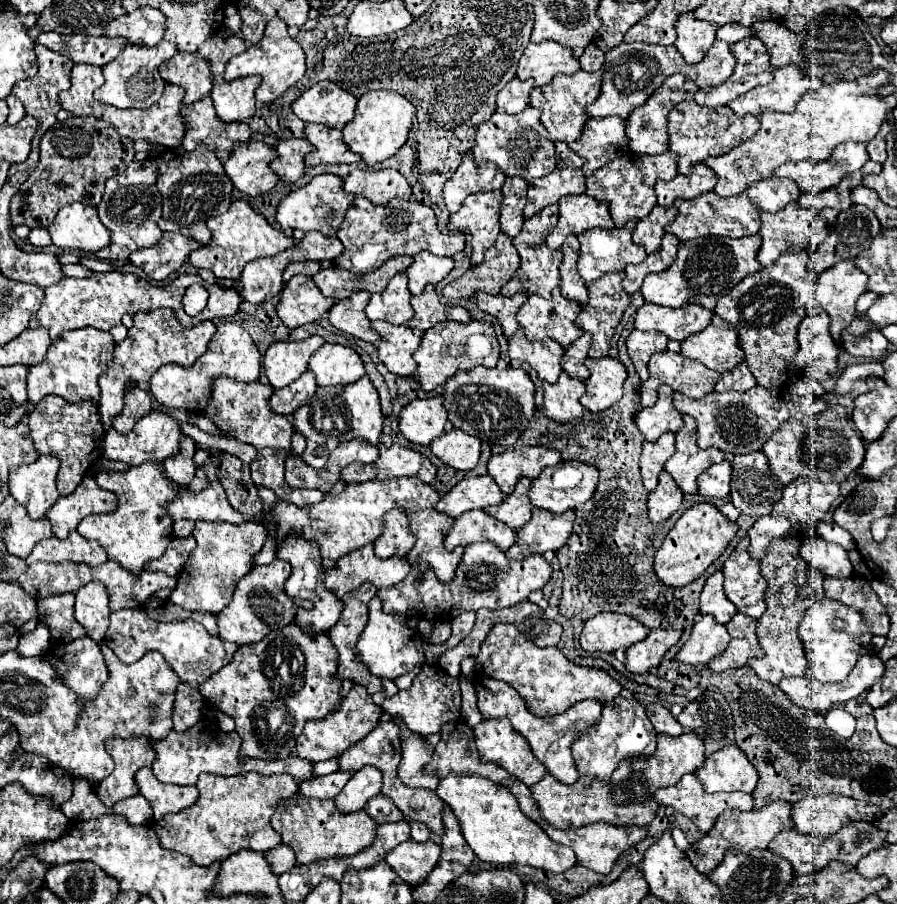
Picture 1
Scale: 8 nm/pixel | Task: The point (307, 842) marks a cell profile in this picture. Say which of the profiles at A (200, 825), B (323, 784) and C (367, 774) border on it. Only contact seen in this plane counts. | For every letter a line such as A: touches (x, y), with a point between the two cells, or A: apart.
A: touches (273, 814)
B: touches (314, 797)
C: touches (344, 811)

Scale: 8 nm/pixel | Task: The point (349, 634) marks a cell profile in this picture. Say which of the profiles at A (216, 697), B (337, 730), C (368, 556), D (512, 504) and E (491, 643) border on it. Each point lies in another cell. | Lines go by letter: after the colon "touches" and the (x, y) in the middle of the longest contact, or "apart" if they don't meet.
A: touches (337, 657)
B: touches (364, 688)
C: touches (359, 586)
D: apart
E: apart

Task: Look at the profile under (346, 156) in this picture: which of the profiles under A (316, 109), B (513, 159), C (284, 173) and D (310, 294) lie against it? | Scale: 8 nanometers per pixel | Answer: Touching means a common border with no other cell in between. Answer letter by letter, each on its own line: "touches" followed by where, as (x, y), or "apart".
A: touches (324, 125)
B: apart
C: touches (309, 152)
D: apart

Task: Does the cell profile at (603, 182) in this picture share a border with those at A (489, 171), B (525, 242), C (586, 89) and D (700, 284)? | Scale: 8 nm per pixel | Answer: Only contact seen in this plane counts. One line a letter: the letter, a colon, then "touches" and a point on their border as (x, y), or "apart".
A: apart
B: apart
C: apart
D: apart

